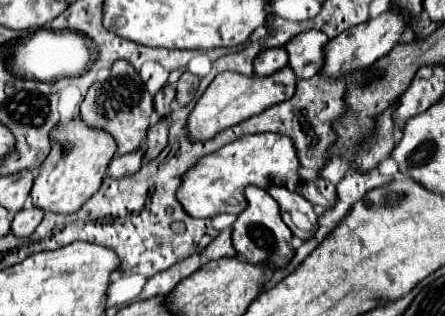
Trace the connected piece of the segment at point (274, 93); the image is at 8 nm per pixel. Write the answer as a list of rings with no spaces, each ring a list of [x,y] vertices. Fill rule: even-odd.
[[[290,67],[282,69],[282,73],[274,73],[274,77],[258,77],[258,75],[242,77],[238,73],[220,73],[210,83],[210,87],[198,99],[194,111],[190,113],[188,131],[194,139],[210,139],[216,133],[220,133],[222,129],[248,119],[270,105],[292,99],[294,91],[296,91],[296,77]]]

